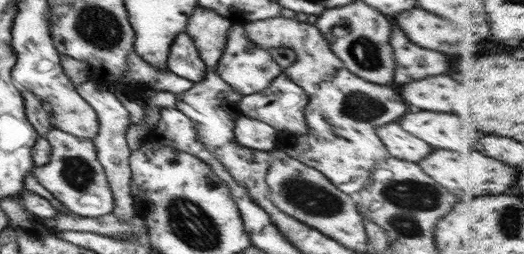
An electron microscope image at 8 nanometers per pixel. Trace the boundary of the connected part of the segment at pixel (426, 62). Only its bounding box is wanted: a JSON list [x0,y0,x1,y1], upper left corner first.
[390,25,448,83]

